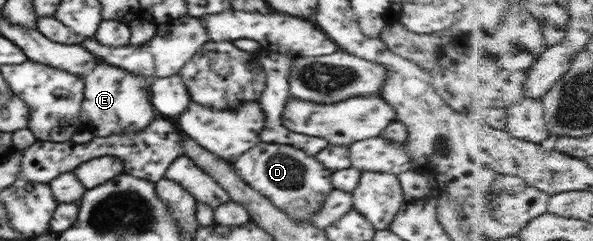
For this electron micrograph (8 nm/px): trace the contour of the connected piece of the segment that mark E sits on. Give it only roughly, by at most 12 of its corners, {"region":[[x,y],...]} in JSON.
{"region":[[103,62],[83,76],[80,120],[96,137],[154,119],[154,77]]}

